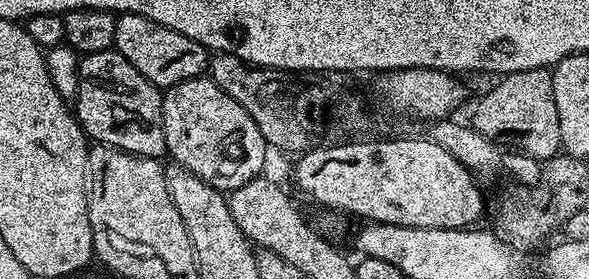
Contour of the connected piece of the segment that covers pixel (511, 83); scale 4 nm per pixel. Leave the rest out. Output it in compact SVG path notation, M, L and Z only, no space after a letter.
M547 68L518 70L497 80L500 81L477 102L470 119L471 127L501 148L510 148L541 162L549 161L561 151L551 71Z

